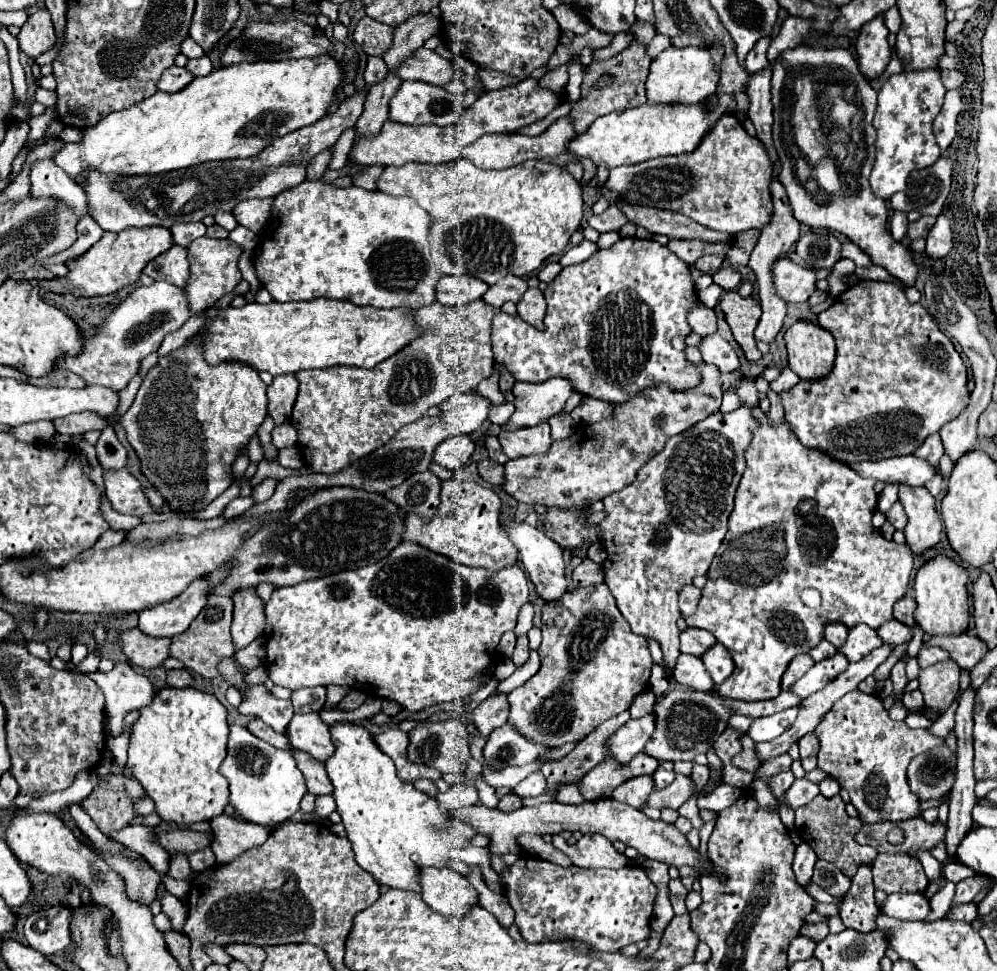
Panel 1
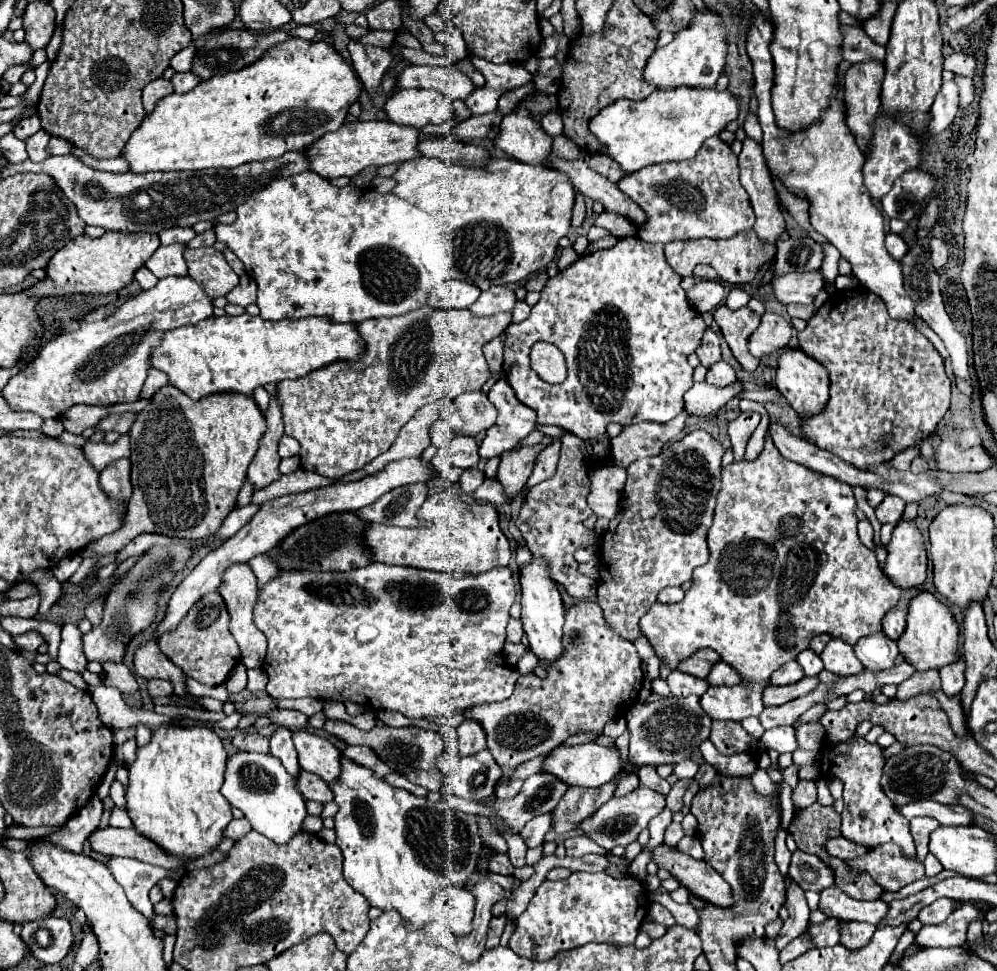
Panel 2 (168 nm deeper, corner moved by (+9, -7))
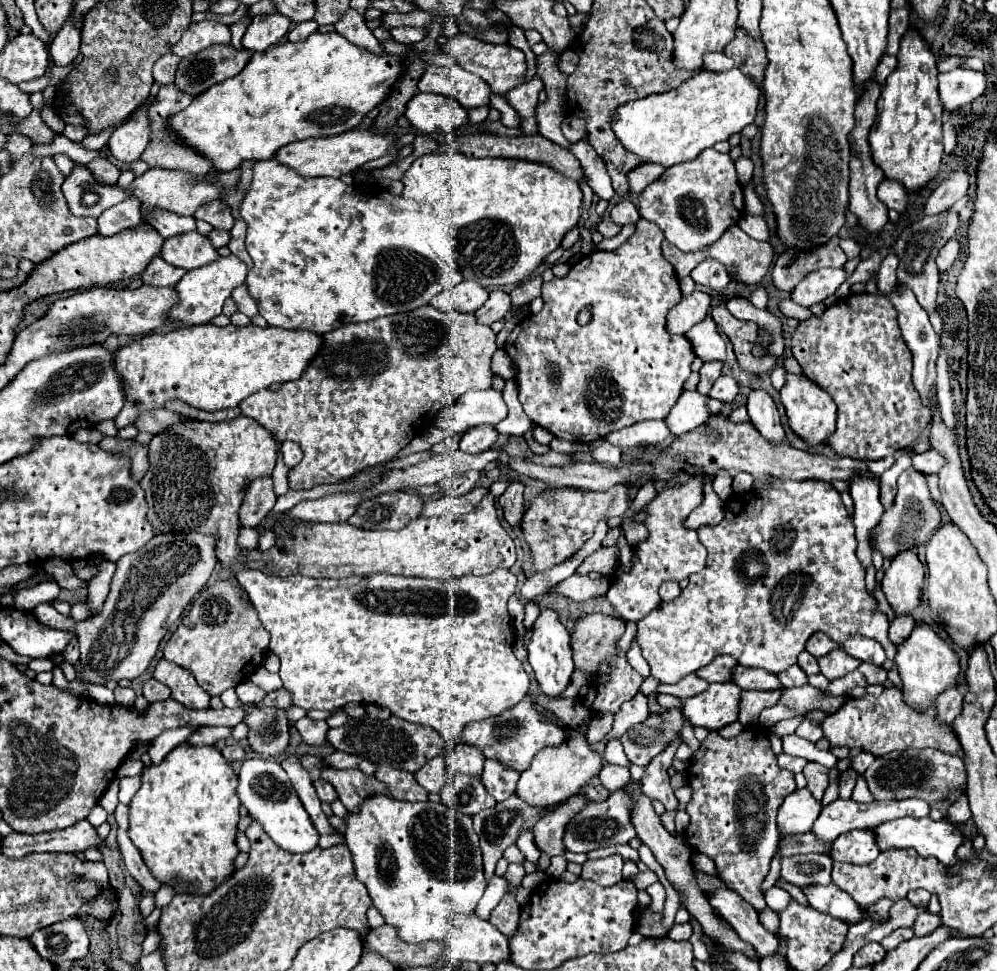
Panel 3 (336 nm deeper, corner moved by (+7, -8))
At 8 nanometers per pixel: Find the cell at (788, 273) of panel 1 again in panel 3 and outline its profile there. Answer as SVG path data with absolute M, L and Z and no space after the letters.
M820 268L810 272L790 294L792 300L804 308L810 308L812 304L818 304L826 300L828 296L834 296L836 290L846 282L844 268Z

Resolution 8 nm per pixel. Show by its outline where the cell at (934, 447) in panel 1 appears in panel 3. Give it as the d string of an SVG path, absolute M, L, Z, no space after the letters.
M908 468L898 478L898 492L892 508L884 512L878 528L870 532L870 546L876 548L882 554L882 558L892 560L894 556L898 556L898 552L916 550L918 546L926 544L938 528L940 528L940 510L938 506L934 506L934 500L930 498L926 478L914 468Z

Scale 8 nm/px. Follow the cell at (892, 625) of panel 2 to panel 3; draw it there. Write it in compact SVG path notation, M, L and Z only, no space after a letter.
M896 616L896 618L892 620L892 624L890 624L888 636L890 636L890 640L892 640L896 646L900 646L900 644L910 636L910 632L914 630L914 626L916 626L916 622L914 622L912 616Z

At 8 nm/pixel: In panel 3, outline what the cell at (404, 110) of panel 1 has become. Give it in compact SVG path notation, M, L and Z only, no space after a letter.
M418 92L408 104L404 116L425 134L448 134L468 124L468 112L454 98L442 94Z

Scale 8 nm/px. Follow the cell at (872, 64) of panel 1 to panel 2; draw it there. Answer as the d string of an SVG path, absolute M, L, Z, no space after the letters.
M872 59L854 63L844 77L844 103L848 111L848 127L856 137L858 147L868 155L870 123L880 111L880 91L884 65Z

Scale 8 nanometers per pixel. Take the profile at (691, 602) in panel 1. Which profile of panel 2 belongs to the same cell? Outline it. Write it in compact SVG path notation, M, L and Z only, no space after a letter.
M670 587L670 589L662 589L658 593L658 601L660 603L678 603L684 599L684 591L682 587Z

